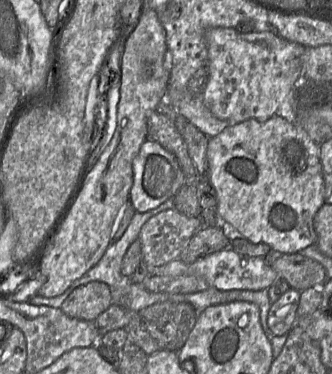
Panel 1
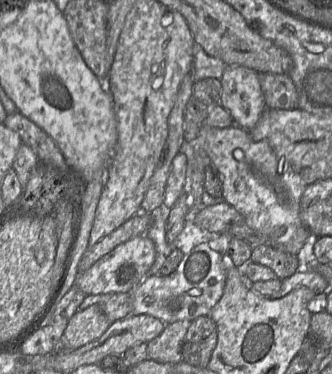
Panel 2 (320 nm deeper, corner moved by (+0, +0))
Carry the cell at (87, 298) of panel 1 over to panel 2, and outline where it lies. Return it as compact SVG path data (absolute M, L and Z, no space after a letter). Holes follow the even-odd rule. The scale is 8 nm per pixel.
M90 305L68 320L61 340L70 349L78 349L100 338L113 322L100 305Z

